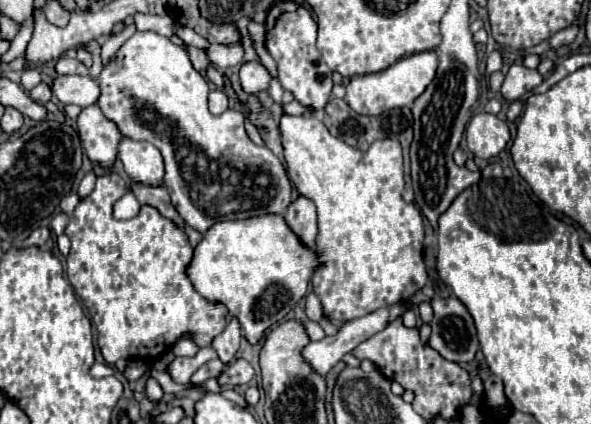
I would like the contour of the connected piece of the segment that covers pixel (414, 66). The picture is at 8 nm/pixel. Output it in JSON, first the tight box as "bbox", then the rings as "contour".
{"bbox":[345,51,437,115],"contour":[[[435,51],[415,53],[415,55],[399,59],[395,65],[391,65],[379,73],[353,77],[345,85],[345,89],[347,89],[345,99],[347,99],[349,107],[361,115],[381,115],[383,111],[389,111],[395,107],[409,107],[425,91],[425,87],[433,81],[435,71],[437,71],[437,53]]]}

